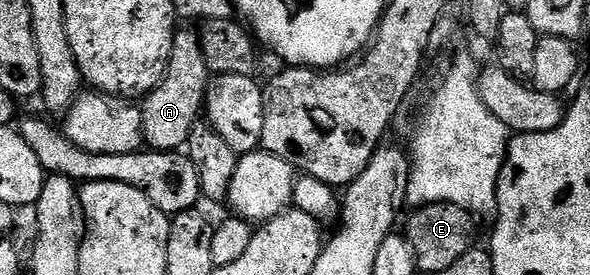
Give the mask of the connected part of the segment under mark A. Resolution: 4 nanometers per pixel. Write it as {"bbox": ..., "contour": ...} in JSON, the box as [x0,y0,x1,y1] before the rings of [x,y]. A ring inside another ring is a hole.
{"bbox":[142,31,209,152],"contour":[[[176,31],[171,47],[171,57],[159,85],[142,97],[143,142],[156,152],[173,152],[182,149],[195,124],[200,123],[205,108],[209,73],[205,56],[201,54],[201,42],[194,31]]]}

